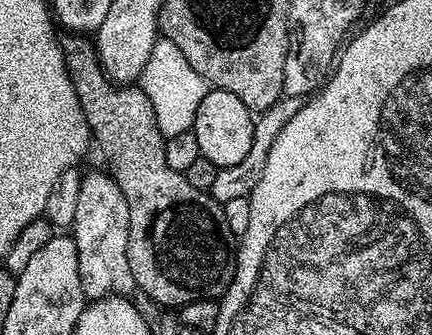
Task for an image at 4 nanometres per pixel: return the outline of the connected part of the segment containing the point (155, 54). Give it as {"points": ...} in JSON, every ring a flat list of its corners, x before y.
{"points":[[165,39,158,40,152,47,148,63,142,68,140,87,146,92,156,111,158,126,165,138,191,132,196,111,208,92,208,83,194,70,192,63,184,59,176,43]]}

